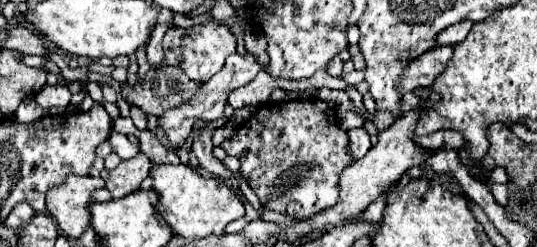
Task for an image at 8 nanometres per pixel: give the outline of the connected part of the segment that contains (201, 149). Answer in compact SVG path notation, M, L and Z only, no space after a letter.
M226 116L220 118L220 120L216 120L216 122L210 122L210 126L194 138L194 142L192 142L192 152L196 154L200 166L206 168L208 172L212 172L214 176L236 178L236 176L240 176L240 172L232 172L232 170L228 170L220 160L216 160L216 158L212 156L212 148L214 148L214 146L212 146L212 130L218 128L218 126L222 126L222 124L226 124L226 122L228 122Z

